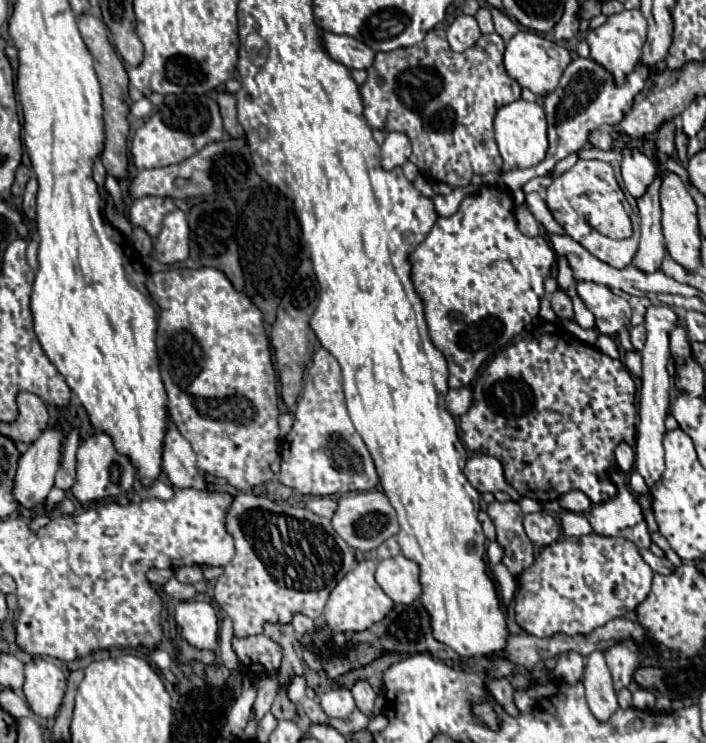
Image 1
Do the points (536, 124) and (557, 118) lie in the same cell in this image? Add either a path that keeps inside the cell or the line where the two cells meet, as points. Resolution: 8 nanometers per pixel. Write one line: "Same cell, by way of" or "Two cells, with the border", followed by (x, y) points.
Two cells, with the border (501, 173), (511, 172), (518, 168), (536, 167), (547, 156), (549, 148), (547, 118), (542, 102)

